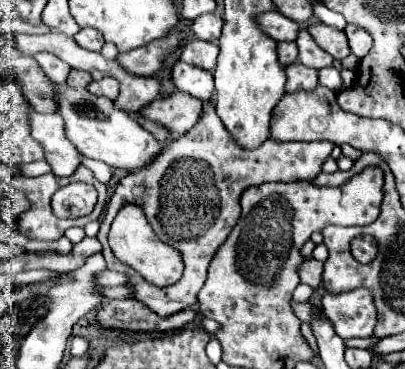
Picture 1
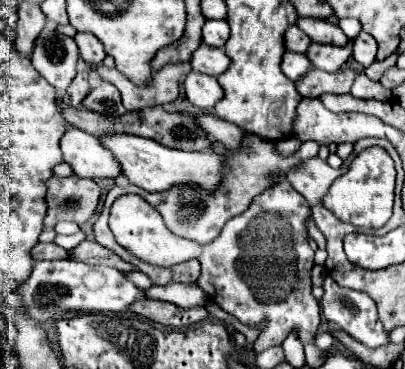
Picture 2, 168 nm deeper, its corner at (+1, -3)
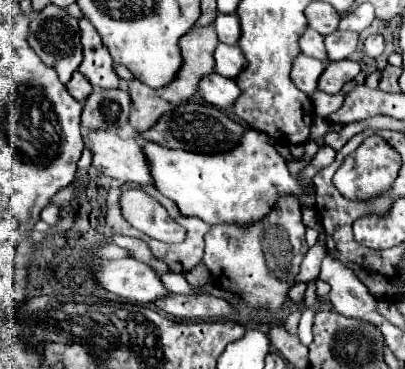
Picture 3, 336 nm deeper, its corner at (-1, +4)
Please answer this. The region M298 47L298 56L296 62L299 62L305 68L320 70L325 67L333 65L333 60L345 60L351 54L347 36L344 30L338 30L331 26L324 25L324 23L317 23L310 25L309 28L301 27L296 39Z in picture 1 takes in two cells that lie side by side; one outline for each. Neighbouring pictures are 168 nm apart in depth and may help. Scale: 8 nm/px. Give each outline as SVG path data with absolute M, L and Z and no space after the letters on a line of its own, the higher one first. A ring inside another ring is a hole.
M320 22L316 25L310 25L308 30L317 45L329 53L333 60L345 60L351 54L351 48L344 30L338 30Z
M300 28L296 45L298 47L296 62L299 62L305 68L320 70L333 65L333 57L330 57L329 53L323 51L317 45L307 28Z

